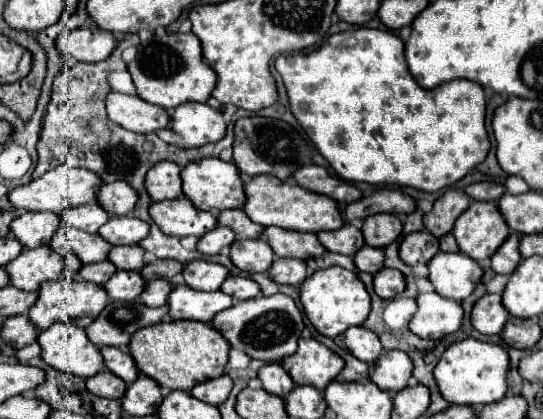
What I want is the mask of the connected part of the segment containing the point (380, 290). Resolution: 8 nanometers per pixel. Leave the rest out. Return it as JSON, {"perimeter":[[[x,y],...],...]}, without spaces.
{"perimeter":[[[382,268],[376,276],[374,276],[374,292],[384,298],[396,298],[406,290],[406,278],[400,270],[392,270],[392,268]]]}

